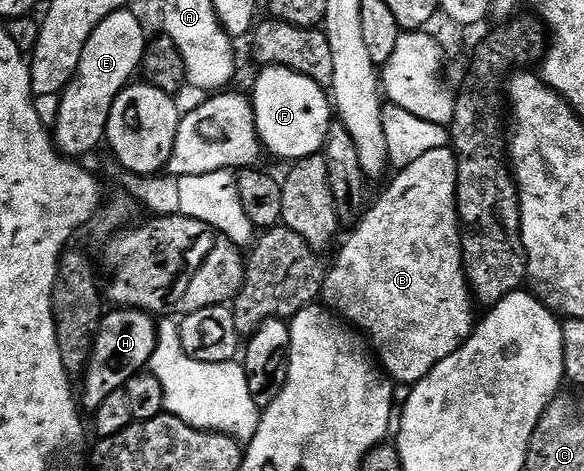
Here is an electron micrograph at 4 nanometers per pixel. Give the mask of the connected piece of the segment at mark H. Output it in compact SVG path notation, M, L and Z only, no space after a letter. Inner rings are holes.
M116 307L116 312L108 311L99 322L95 332L95 341L91 344L91 356L87 359L83 376L83 396L81 392L81 408L84 413L93 414L109 394L123 391L125 382L150 365L157 339L157 320L152 313L141 312L138 308Z

